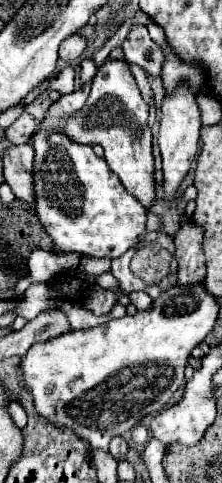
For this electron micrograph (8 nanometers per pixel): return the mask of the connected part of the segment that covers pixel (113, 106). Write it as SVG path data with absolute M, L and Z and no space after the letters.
M106 59L92 81L90 97L84 109L66 123L64 131L80 143L102 145L108 167L118 175L128 193L136 195L144 207L154 199L154 159L152 159L152 133L146 127L148 105L144 103L130 63L124 59Z

